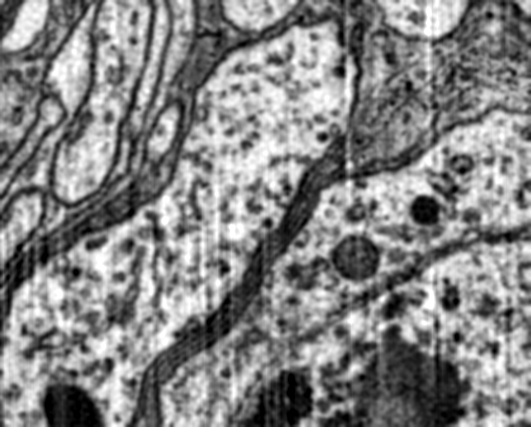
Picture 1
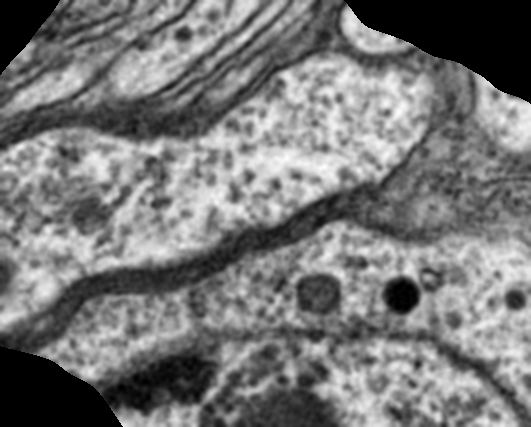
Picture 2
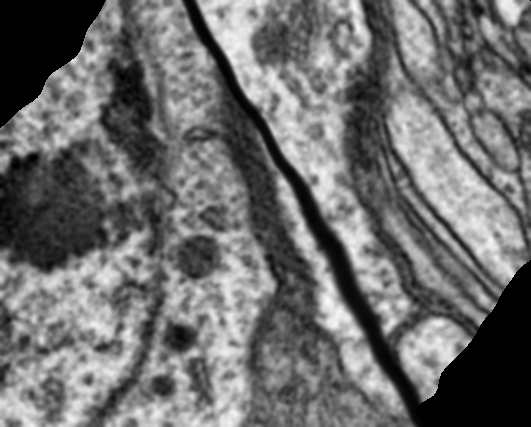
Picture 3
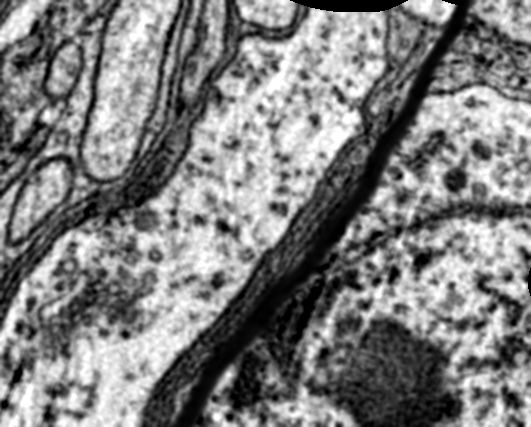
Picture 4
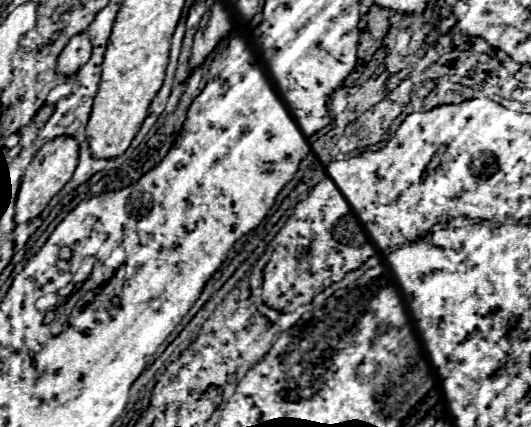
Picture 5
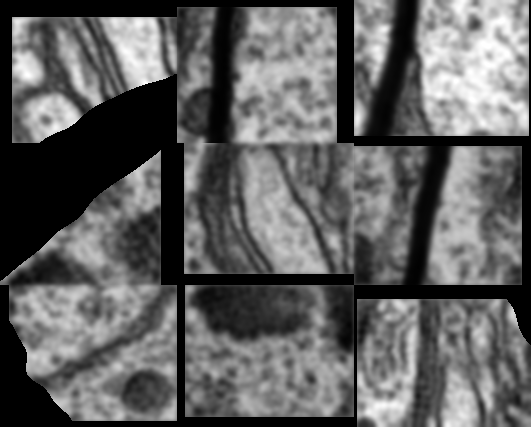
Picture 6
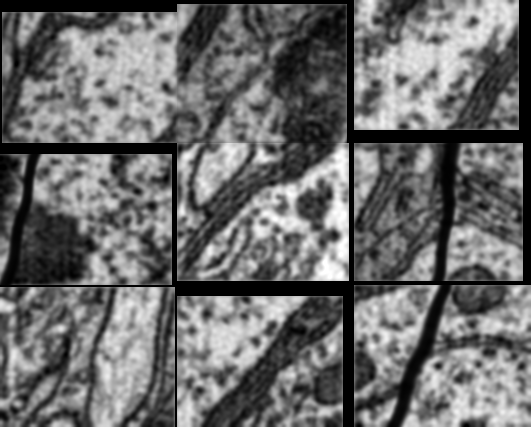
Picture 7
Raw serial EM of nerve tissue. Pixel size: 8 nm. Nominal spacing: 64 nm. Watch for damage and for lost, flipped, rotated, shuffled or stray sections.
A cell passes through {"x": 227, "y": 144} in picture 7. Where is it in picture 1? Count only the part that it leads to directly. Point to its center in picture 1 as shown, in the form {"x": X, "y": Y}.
{"x": 25, "y": 214}

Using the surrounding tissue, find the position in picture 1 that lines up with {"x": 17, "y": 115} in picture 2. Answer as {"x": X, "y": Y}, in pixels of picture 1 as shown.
{"x": 3, "y": 264}

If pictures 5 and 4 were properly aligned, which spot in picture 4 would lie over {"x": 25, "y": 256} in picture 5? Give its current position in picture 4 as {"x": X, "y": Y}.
{"x": 24, "y": 264}

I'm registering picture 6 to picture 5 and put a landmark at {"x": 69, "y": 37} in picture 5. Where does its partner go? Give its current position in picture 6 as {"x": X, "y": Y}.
{"x": 351, "y": 215}

